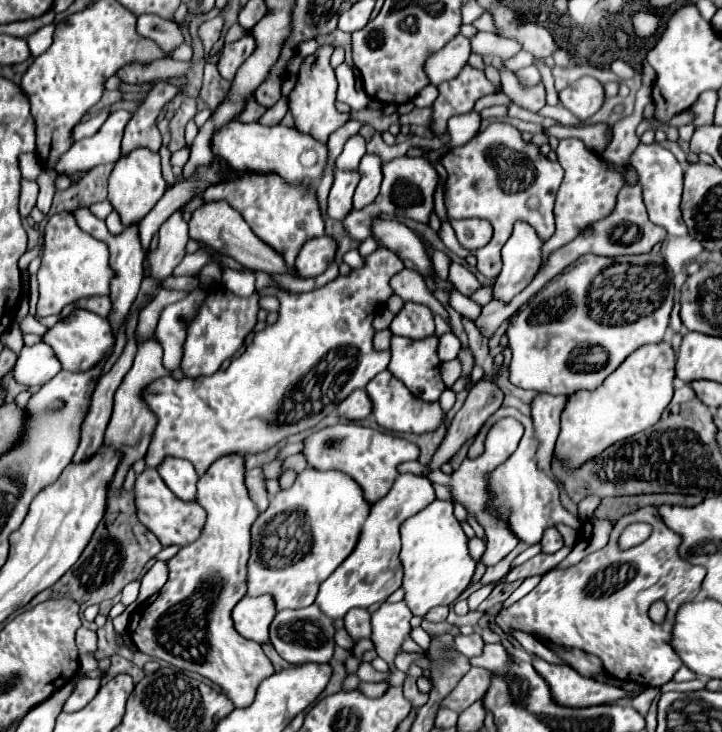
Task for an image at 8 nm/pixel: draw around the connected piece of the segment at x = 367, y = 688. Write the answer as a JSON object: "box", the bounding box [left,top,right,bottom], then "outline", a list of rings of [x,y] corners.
{"box":[357,682,389,698],"outline":[[[379,682],[379,684],[359,684],[357,686],[357,690],[359,692],[363,692],[363,694],[369,694],[371,698],[377,698],[377,696],[381,696],[383,692],[385,692],[385,688],[389,688],[389,684],[385,684],[385,682]]]}

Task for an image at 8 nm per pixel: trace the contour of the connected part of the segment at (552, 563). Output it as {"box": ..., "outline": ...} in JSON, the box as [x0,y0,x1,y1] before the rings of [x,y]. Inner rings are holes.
{"box":[507,548,571,582],"outline":[[[561,548],[559,552],[553,552],[553,554],[539,554],[539,556],[535,556],[535,558],[527,560],[527,562],[521,564],[521,566],[515,566],[515,568],[507,574],[507,580],[513,582],[513,580],[525,580],[525,578],[529,578],[529,576],[543,576],[545,572],[553,570],[559,562],[563,562],[569,552],[571,552],[569,548]]]}

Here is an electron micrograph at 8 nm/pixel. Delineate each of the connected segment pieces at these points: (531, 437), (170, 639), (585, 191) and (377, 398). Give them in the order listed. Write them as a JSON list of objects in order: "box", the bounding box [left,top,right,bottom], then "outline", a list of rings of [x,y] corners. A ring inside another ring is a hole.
[{"box":[469,408,579,544],"outline":[[[499,408],[485,424],[483,428],[477,432],[477,436],[473,438],[473,444],[469,446],[469,456],[479,456],[483,452],[483,442],[485,442],[485,434],[487,430],[493,426],[495,420],[499,420],[501,416],[513,416],[517,418],[523,426],[525,426],[525,434],[519,442],[519,448],[503,462],[499,464],[493,472],[487,474],[487,488],[491,492],[491,500],[489,500],[489,508],[497,512],[497,516],[501,520],[505,520],[505,524],[509,526],[509,530],[525,544],[539,544],[543,530],[555,524],[565,524],[571,528],[579,528],[579,520],[567,512],[561,502],[559,502],[559,488],[557,484],[551,480],[551,476],[547,476],[539,466],[537,466],[537,458],[535,458],[535,450],[537,450],[537,438],[535,438],[535,430],[533,430],[533,422],[531,416],[523,416],[517,408]]]},{"box":[129,454,275,708],"outline":[[[231,454],[215,460],[207,468],[207,472],[199,478],[195,500],[207,512],[205,528],[193,544],[181,548],[171,560],[167,560],[167,568],[169,568],[167,584],[161,588],[159,596],[153,596],[147,600],[147,604],[139,606],[139,610],[133,614],[129,622],[129,634],[141,652],[165,660],[181,670],[191,670],[209,678],[213,684],[217,684],[223,690],[223,694],[235,704],[235,708],[247,708],[253,704],[261,680],[271,676],[275,668],[271,660],[265,656],[263,648],[257,642],[245,640],[233,628],[233,620],[231,620],[231,612],[235,604],[247,594],[245,560],[249,558],[249,528],[253,520],[259,516],[259,510],[249,498],[245,488],[245,458]]]},{"box":[541,138,623,264],"outline":[[[563,138],[559,140],[557,146],[557,162],[561,164],[565,178],[557,190],[557,200],[555,200],[555,222],[557,222],[557,230],[555,234],[541,246],[541,264],[547,262],[549,252],[555,252],[557,248],[569,244],[573,240],[573,236],[579,236],[585,228],[589,228],[591,224],[607,218],[613,210],[615,210],[615,202],[617,202],[617,194],[623,188],[623,178],[617,170],[607,168],[603,158],[589,150],[579,138]]]},{"box":[367,372,445,434],"outline":[[[381,372],[377,374],[369,384],[367,384],[367,394],[371,398],[373,404],[373,418],[375,422],[385,428],[385,430],[393,430],[393,432],[415,432],[415,434],[423,434],[423,432],[433,432],[443,420],[445,420],[445,412],[441,410],[439,402],[433,404],[425,404],[423,400],[417,400],[407,388],[405,384],[401,384],[401,380],[397,380],[395,376],[389,376],[389,372]]]}]

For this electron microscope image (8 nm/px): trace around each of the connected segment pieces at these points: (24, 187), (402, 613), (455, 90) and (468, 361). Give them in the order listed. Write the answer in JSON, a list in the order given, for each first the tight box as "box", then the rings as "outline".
[{"box":[19,180,39,218],"outline":[[[21,180],[21,202],[19,202],[19,214],[21,218],[27,218],[31,208],[35,206],[37,202],[37,192],[39,192],[39,186],[37,182],[33,180]]]},{"box":[371,600,411,668],"outline":[[[401,600],[397,604],[389,604],[385,602],[377,612],[373,612],[371,616],[371,640],[375,642],[375,650],[377,654],[389,662],[389,668],[393,666],[393,658],[399,652],[403,640],[409,636],[411,632],[411,612],[407,608],[407,604]]]},{"box":[431,64,497,136],"outline":[[[465,64],[457,78],[439,84],[439,96],[433,102],[431,114],[431,132],[435,136],[443,136],[447,132],[447,120],[457,114],[465,114],[473,110],[475,102],[485,96],[497,92],[497,86],[489,82],[483,70]]]},{"box":[457,346,475,376],"outline":[[[461,346],[461,352],[457,354],[457,358],[461,360],[461,366],[463,366],[463,374],[461,376],[471,376],[471,370],[475,366],[475,360],[473,360],[473,354],[467,346]]]}]

